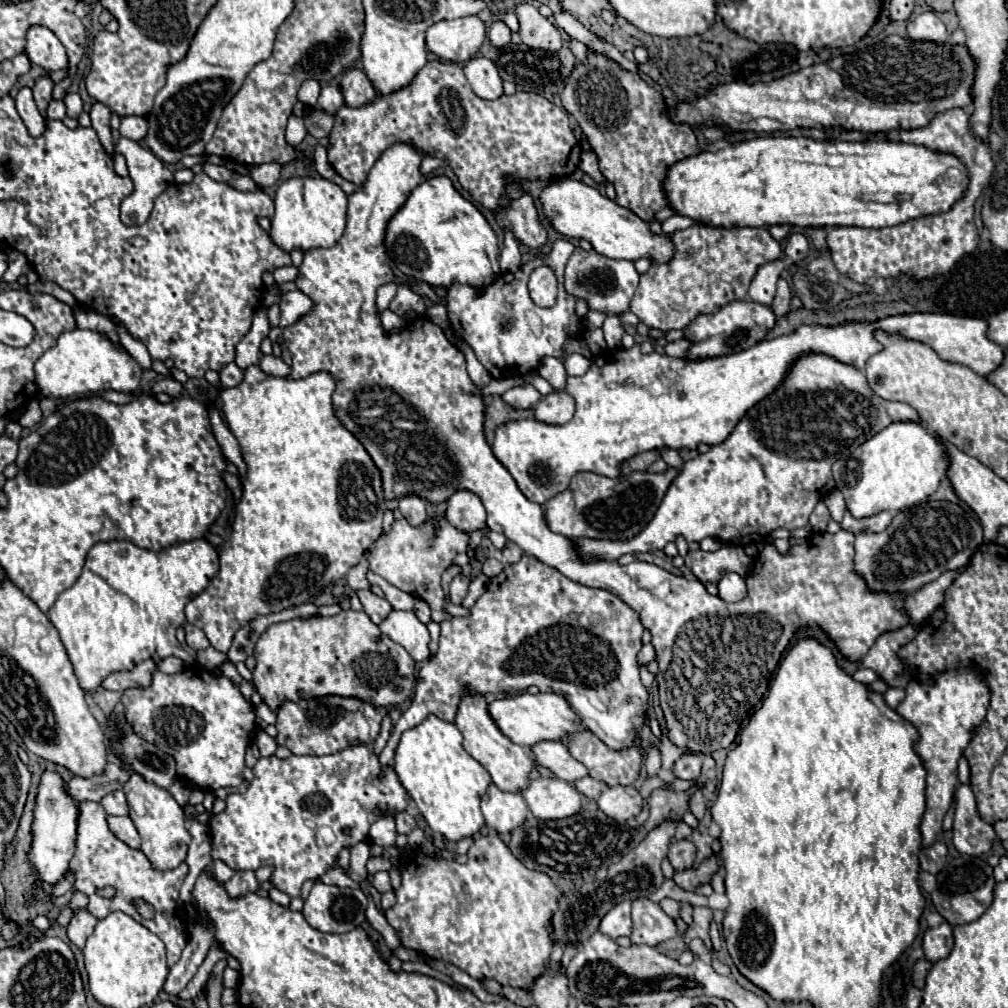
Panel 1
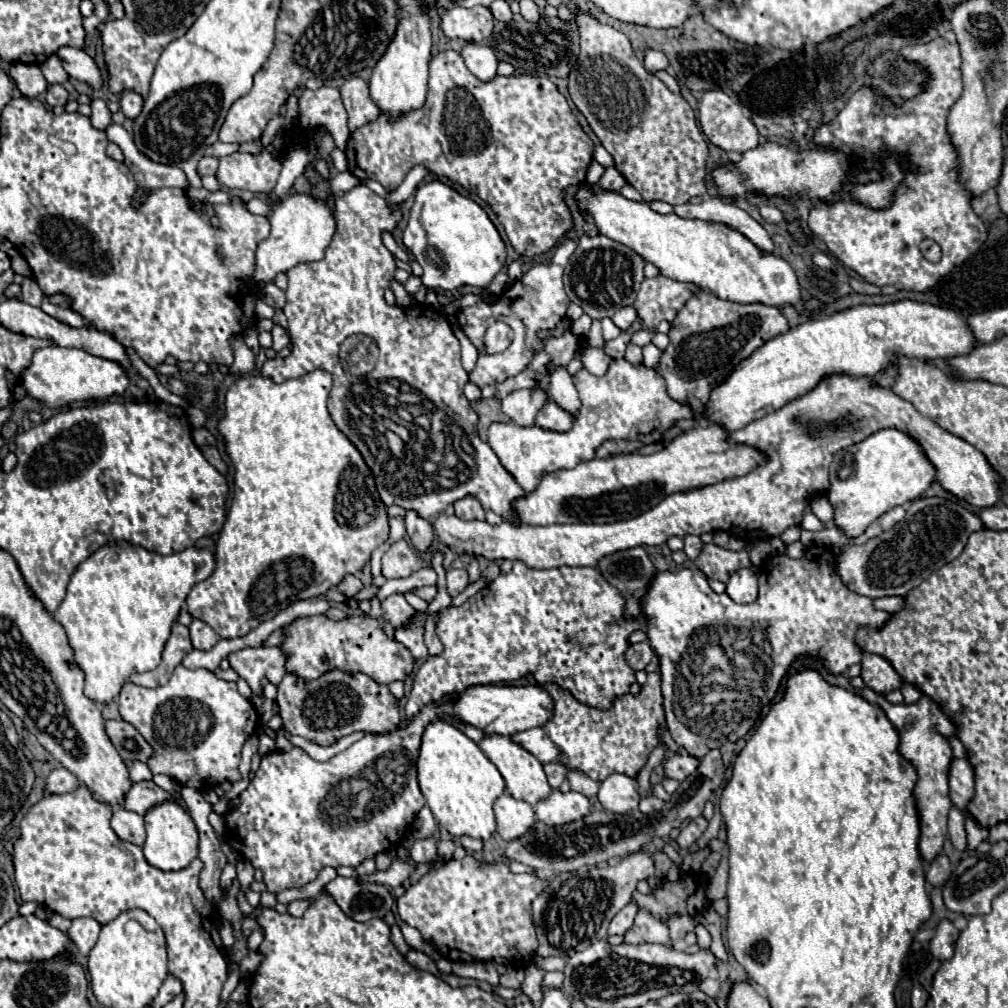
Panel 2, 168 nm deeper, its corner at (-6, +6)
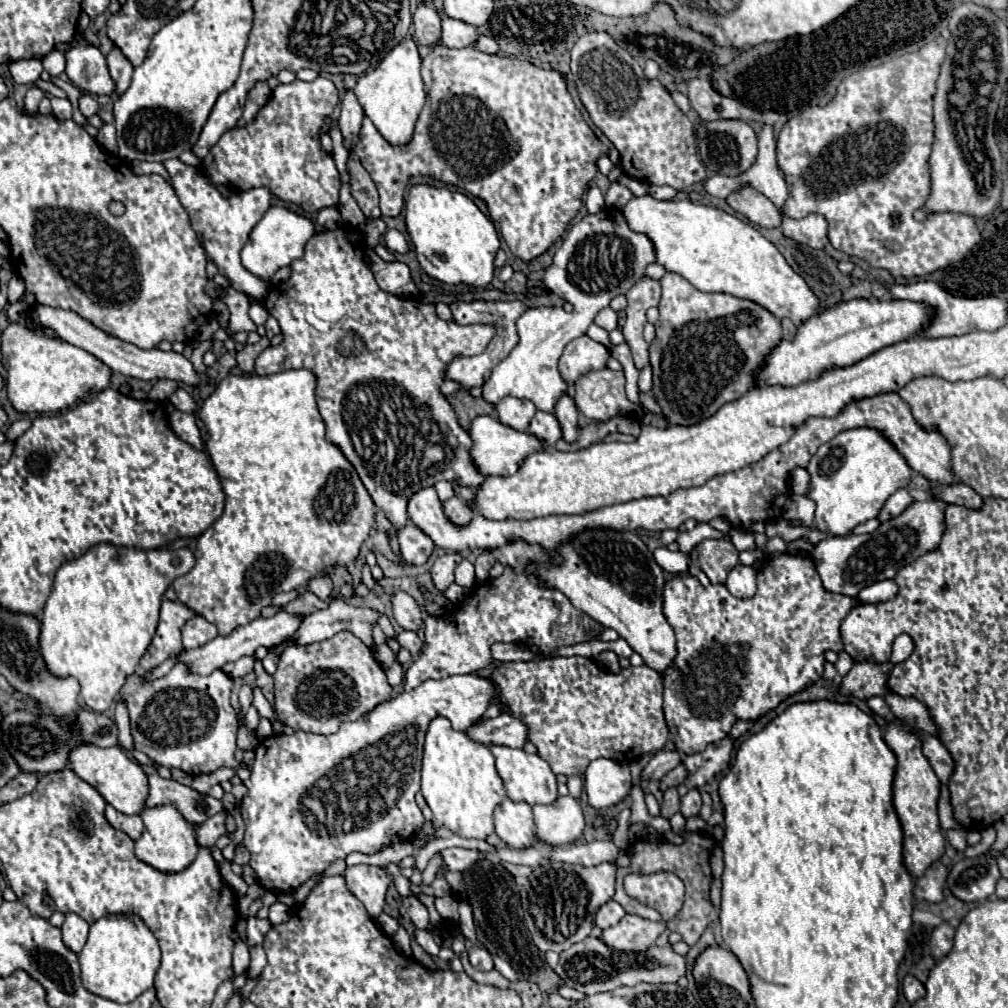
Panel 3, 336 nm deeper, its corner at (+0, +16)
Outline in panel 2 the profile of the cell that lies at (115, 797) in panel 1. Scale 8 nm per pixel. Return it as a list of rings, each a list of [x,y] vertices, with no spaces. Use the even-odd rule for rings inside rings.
[[[136,782],[126,792],[122,806],[126,810],[132,810],[142,816],[142,814],[146,814],[146,810],[150,810],[152,806],[156,806],[164,800],[176,800],[176,798],[172,794],[164,792],[162,788],[158,788],[154,782]]]

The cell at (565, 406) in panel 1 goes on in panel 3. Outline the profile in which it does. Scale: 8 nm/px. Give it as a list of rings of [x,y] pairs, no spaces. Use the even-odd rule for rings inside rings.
[[[536,412],[534,420],[530,422],[528,434],[542,440],[544,448],[552,448],[562,438],[562,430],[560,430],[556,416],[548,414],[548,412]]]

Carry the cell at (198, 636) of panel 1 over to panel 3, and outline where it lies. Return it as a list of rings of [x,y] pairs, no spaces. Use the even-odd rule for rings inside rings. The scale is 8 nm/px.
[[[194,616],[182,628],[182,644],[184,644],[184,648],[198,648],[198,646],[210,642],[216,636],[218,636],[216,626],[210,624],[202,616]]]

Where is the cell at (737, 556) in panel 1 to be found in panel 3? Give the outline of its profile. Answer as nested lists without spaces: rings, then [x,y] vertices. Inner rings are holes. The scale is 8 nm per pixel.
[[[704,540],[694,548],[700,568],[712,584],[724,584],[728,572],[738,564],[738,550],[728,540]]]

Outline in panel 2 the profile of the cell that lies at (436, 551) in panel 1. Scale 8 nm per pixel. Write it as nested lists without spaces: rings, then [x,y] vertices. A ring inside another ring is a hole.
[[[404,538],[394,542],[382,556],[382,574],[386,578],[408,578],[420,568],[426,568],[422,554]]]

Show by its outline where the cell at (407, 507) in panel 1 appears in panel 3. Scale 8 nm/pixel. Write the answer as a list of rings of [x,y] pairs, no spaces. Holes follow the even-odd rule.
[[[406,524],[402,530],[398,530],[398,542],[402,558],[408,566],[426,564],[434,550],[434,542],[420,528],[414,528],[414,524]]]

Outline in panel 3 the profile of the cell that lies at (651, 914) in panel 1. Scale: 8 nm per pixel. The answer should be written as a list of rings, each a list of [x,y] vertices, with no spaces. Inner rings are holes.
[[[628,914],[616,926],[602,930],[602,942],[618,952],[644,952],[664,930],[666,924],[662,922],[650,922]]]

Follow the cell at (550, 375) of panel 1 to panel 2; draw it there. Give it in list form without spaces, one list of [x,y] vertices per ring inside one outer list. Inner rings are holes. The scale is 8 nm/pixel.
[[[558,366],[552,376],[550,376],[550,398],[564,410],[568,410],[570,414],[576,414],[576,410],[580,408],[580,400],[578,400],[578,392],[574,388],[572,376],[568,372],[566,366]]]

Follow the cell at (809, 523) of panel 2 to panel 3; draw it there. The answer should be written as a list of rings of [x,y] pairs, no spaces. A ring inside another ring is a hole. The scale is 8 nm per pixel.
[[[800,466],[794,468],[790,472],[790,482],[798,482],[798,484],[794,484],[794,492],[804,494],[806,488],[808,488],[808,472],[804,468],[800,468]]]

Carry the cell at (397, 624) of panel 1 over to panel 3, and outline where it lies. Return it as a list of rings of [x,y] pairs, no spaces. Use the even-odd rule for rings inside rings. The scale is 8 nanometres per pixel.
[[[402,632],[402,634],[396,636],[396,640],[398,640],[398,644],[400,644],[402,648],[410,650],[412,658],[416,658],[416,656],[420,654],[420,650],[422,650],[422,640],[418,638],[416,632]]]

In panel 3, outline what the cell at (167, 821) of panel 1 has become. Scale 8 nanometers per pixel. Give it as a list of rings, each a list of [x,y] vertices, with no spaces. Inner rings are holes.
[[[146,808],[142,812],[142,820],[144,820],[144,834],[142,838],[136,842],[136,858],[150,864],[152,868],[160,870],[160,872],[182,872],[186,866],[190,866],[196,858],[198,852],[198,842],[196,842],[196,834],[194,828],[190,828],[190,824],[186,824],[186,820],[182,820],[182,814],[176,808]]]

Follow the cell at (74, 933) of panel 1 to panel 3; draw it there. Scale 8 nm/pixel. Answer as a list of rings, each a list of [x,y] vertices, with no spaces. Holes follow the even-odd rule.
[[[66,914],[66,920],[62,924],[62,940],[72,952],[80,952],[88,940],[88,928],[90,924],[82,920],[78,914]]]

